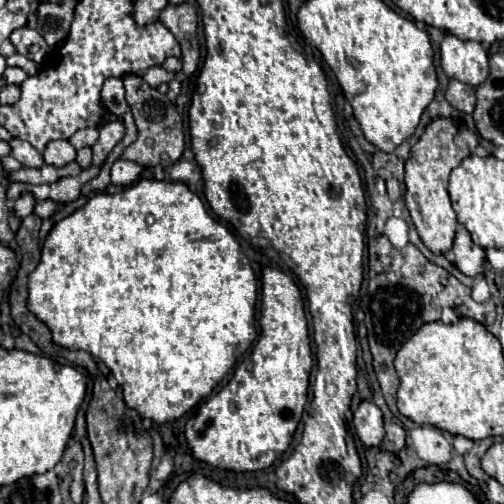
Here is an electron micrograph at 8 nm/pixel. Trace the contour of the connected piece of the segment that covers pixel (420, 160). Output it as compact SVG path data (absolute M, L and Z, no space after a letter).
M434 118L420 140L412 146L410 158L406 160L406 206L410 210L412 222L422 238L422 242L436 254L444 254L452 248L452 240L456 234L456 212L452 210L448 196L448 178L450 172L472 154L472 132L460 126L452 118Z

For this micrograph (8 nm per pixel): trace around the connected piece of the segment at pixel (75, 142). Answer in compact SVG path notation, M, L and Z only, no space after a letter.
M84 128L84 130L78 130L68 142L80 150L84 146L94 146L94 142L98 140L98 128Z

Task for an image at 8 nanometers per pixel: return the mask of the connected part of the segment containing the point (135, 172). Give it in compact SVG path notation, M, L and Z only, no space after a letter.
M118 158L112 164L112 184L116 184L116 186L128 186L128 184L136 182L136 178L140 176L140 172L142 172L142 166L138 162Z

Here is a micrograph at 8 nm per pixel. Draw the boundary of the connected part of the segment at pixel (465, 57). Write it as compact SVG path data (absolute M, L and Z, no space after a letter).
M448 34L440 46L442 68L450 78L478 86L488 78L488 54L480 42L460 40Z

